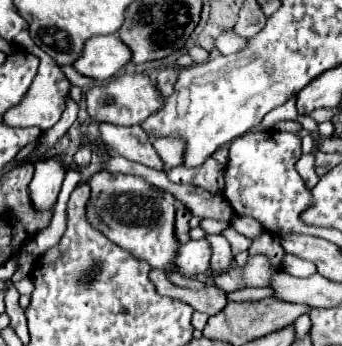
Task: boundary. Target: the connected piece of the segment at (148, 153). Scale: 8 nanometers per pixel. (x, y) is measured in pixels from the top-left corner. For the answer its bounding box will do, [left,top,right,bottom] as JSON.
[101,124,163,170]

